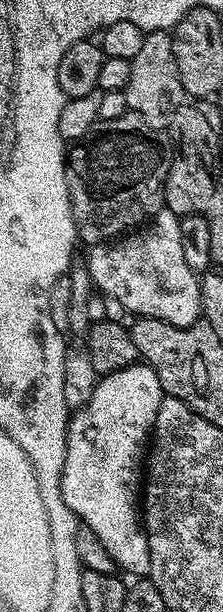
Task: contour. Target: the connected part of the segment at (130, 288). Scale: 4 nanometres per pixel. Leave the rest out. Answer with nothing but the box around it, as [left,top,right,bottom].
[87,209,203,327]

